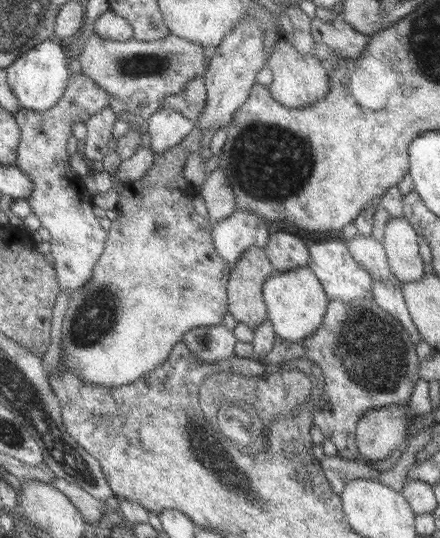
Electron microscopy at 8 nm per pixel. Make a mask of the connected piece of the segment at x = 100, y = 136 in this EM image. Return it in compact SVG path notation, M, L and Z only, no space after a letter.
M109 107L91 116L85 123L87 135L84 140L84 157L87 161L103 160L105 154L111 149L109 141L113 138L111 132L115 128L117 116L115 111Z

